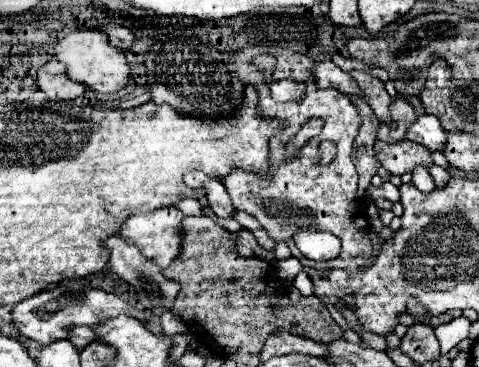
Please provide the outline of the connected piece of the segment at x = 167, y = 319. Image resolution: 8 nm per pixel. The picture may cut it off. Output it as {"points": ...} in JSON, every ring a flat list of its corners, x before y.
{"points":[[164,312,164,314,160,316,160,322,162,322,162,332,164,332,164,334,170,334,170,336,184,334,184,332,188,330,186,324,184,324,178,316,174,316,172,312]]}

